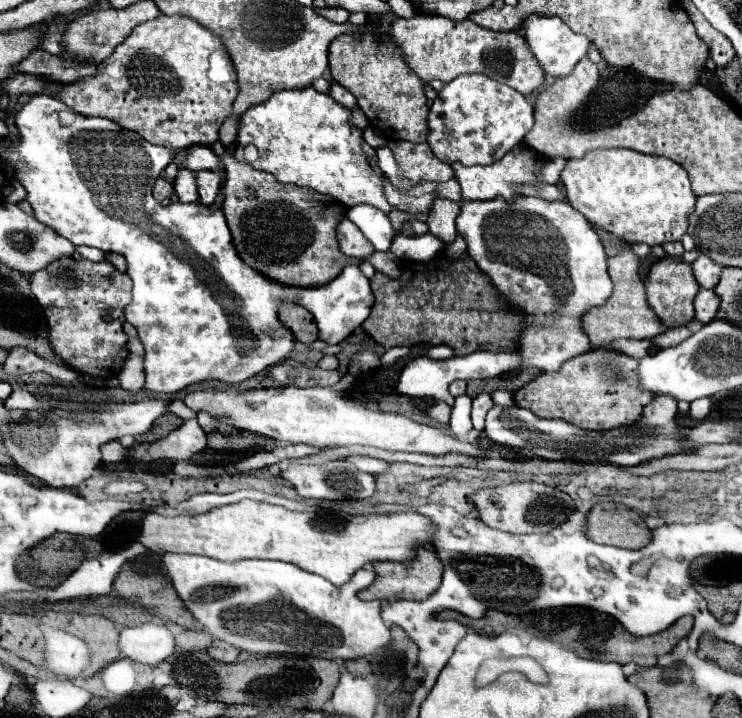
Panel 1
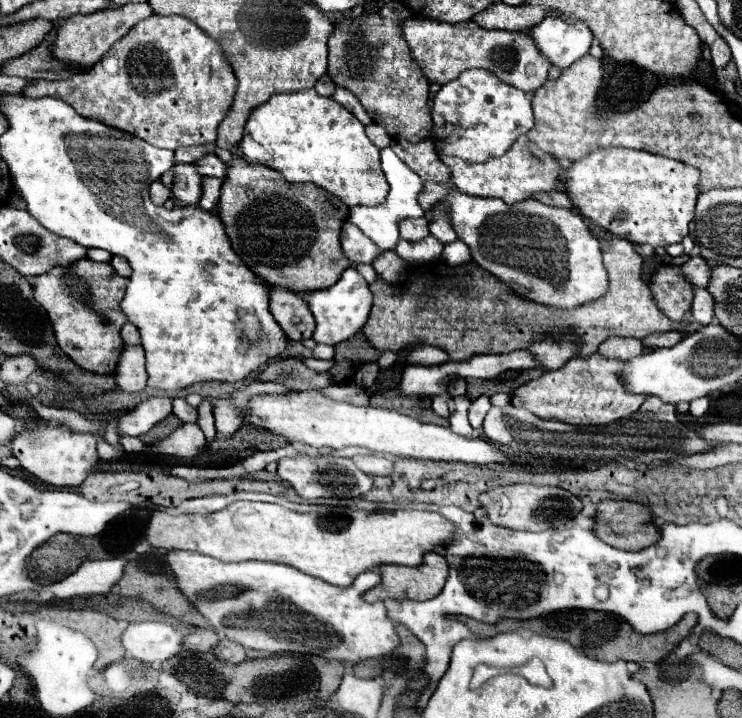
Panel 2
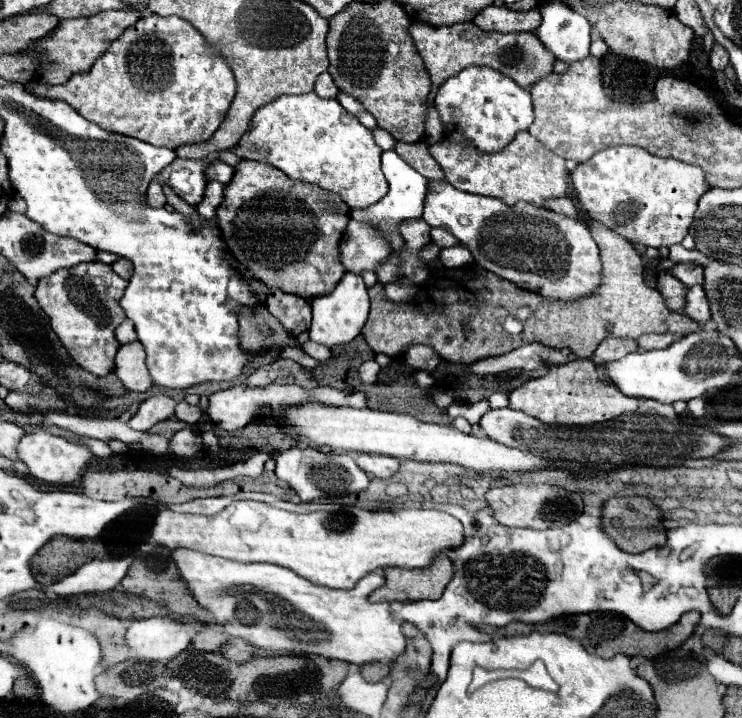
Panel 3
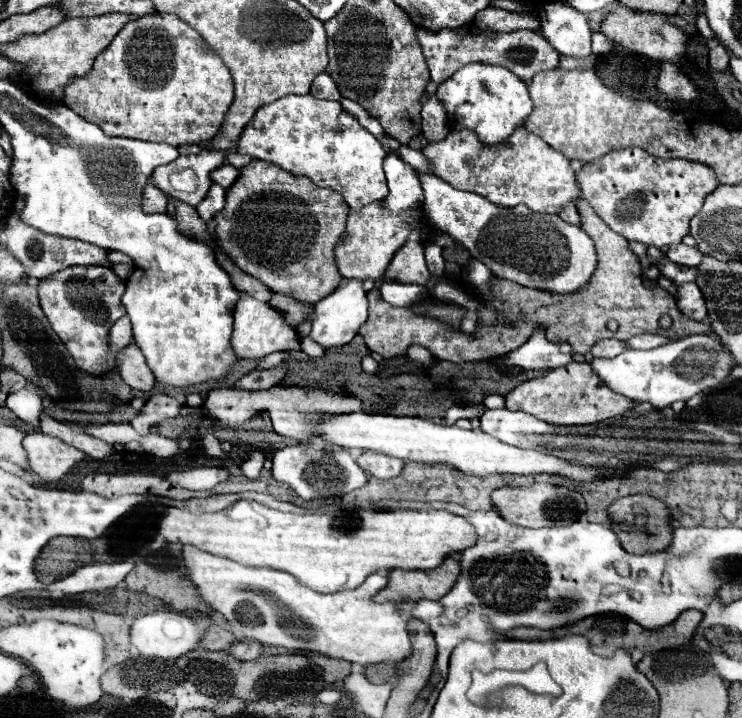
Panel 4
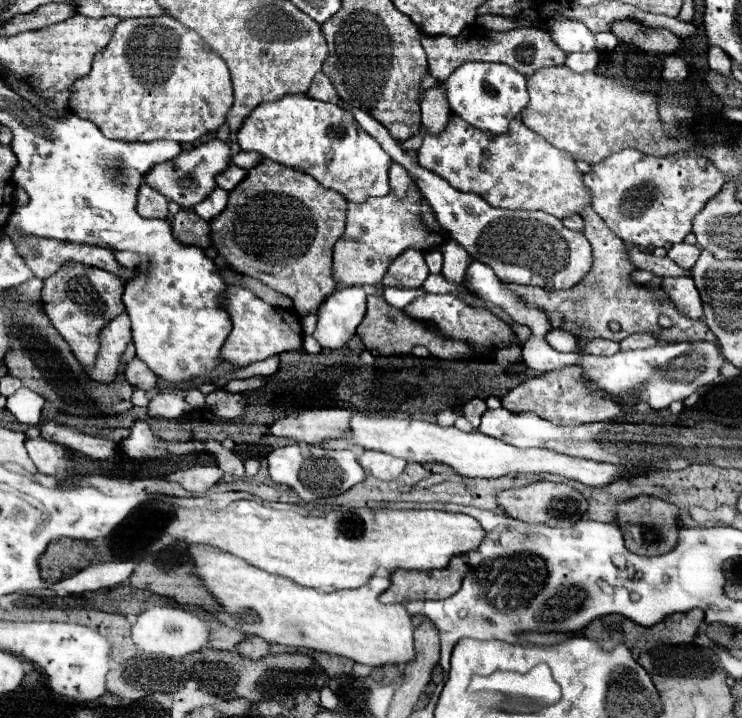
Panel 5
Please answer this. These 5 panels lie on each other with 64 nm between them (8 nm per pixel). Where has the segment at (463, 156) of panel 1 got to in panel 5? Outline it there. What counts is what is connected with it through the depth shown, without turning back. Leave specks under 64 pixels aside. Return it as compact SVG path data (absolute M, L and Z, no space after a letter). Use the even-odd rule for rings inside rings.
M468 62L456 68L450 78L444 82L446 98L454 114L462 116L468 124L492 132L502 134L508 130L512 118L520 116L522 108L528 104L526 78L524 74L508 68L508 64L500 62Z

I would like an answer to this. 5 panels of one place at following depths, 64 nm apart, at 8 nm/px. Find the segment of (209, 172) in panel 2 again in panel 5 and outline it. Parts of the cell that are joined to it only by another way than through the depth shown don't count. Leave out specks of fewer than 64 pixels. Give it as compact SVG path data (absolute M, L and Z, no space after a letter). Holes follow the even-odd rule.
M230 164L224 172L220 172L220 176L216 176L216 184L218 184L220 188L232 192L232 190L240 184L240 180L244 178L244 174L246 174L246 170Z

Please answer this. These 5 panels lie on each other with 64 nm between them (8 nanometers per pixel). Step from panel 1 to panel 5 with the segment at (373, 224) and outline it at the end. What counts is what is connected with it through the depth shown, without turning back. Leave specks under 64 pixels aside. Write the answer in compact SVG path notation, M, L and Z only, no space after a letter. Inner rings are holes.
M392 162L392 166L390 166L390 186L394 188L394 192L396 192L400 198L404 198L408 186L412 186L412 184L414 184L414 182L412 182L412 178L408 176L408 172L406 172L400 164Z

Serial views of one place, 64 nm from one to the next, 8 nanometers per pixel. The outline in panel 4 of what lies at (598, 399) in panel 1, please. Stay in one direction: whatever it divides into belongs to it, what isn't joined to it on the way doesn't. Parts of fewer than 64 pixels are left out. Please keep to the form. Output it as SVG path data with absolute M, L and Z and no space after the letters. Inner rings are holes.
M570 362L568 366L546 372L540 378L532 378L520 386L516 386L506 396L508 410L528 412L548 424L596 424L618 414L624 414L632 406L632 400L608 390L596 374L592 374L590 364L586 362Z

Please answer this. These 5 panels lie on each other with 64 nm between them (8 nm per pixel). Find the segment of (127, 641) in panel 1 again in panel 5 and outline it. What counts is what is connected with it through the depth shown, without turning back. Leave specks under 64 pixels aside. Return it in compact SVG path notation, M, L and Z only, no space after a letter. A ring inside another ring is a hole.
M152 606L136 618L136 622L132 626L132 640L146 654L182 660L186 654L198 652L208 646L210 628L204 620L200 620L196 614L184 610L182 606Z

